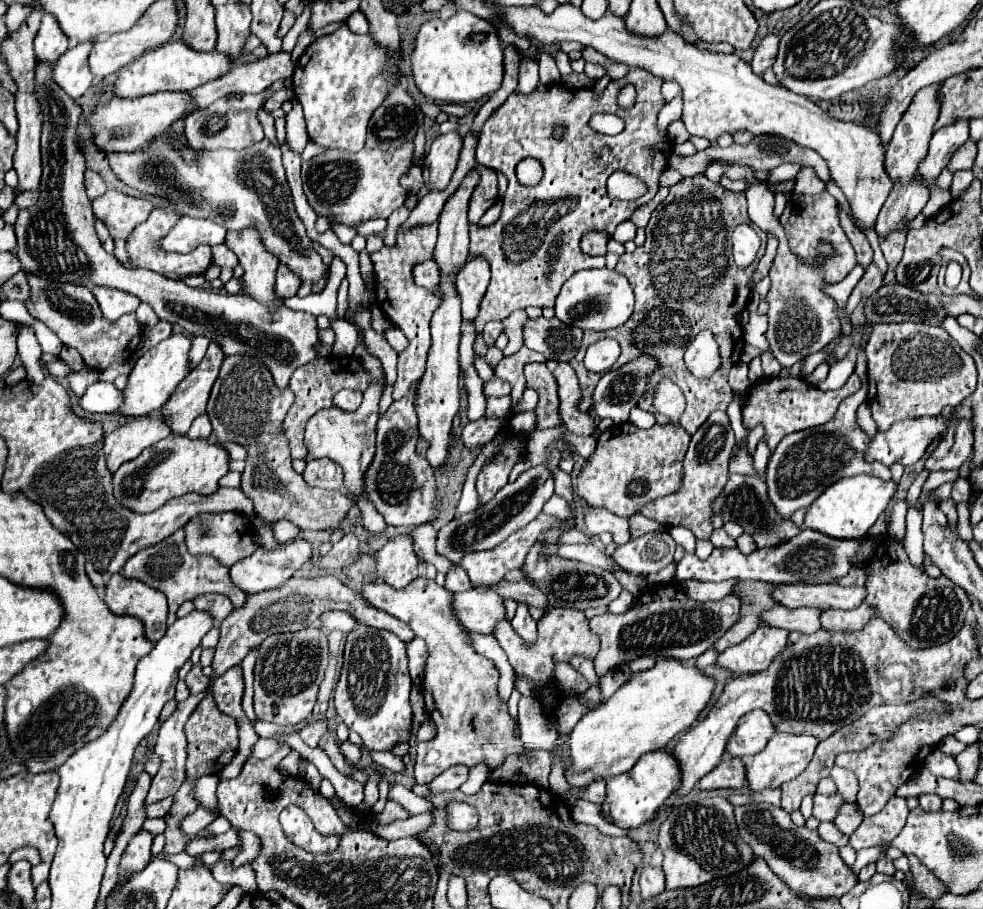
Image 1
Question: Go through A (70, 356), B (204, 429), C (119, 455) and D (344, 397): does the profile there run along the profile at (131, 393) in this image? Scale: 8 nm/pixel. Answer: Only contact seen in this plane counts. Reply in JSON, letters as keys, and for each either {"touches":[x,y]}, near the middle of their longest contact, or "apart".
{"A":"apart","B":"apart","C":{"touches":[144,416]},"D":"apart"}

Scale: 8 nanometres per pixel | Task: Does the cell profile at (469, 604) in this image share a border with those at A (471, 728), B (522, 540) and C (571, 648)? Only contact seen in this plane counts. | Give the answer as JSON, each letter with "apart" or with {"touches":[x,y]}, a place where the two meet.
{"A":{"touches":[453,615]},"B":{"touches":[481,589]},"C":{"touches":[496,625]}}

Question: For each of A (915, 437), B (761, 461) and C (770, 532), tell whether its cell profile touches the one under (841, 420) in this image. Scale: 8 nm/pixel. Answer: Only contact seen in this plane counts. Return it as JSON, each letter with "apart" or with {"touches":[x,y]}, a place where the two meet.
{"A":{"touches":[873,461]},"B":{"touches":[767,465]},"C":{"touches":[773,503]}}

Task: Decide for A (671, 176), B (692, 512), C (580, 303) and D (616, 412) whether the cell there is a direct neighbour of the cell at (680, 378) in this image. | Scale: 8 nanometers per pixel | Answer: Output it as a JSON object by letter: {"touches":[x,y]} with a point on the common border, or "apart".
{"A":{"touches":[676,183]},"B":{"touches":[707,418]},"C":{"touches":[634,299]},"D":{"touches":[640,356]}}

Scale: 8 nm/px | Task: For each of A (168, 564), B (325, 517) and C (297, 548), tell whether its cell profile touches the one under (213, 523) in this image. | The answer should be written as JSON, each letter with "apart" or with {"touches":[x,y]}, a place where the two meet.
{"A":{"touches":[201,553]},"B":{"touches":[253,537]},"C":{"touches":[244,558]}}

